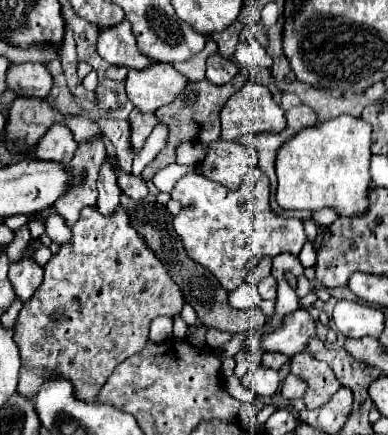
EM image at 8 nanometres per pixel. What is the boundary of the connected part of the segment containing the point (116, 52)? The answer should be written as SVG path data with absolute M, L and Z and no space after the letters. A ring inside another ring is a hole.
M125 18L123 22L119 22L117 26L111 26L111 28L99 28L99 36L97 36L97 54L107 60L109 64L117 64L117 66L127 66L127 68L135 68L135 70L145 70L149 64L155 64L155 62L149 62L141 50L137 50L137 42L133 38L133 30L129 26L129 20Z

